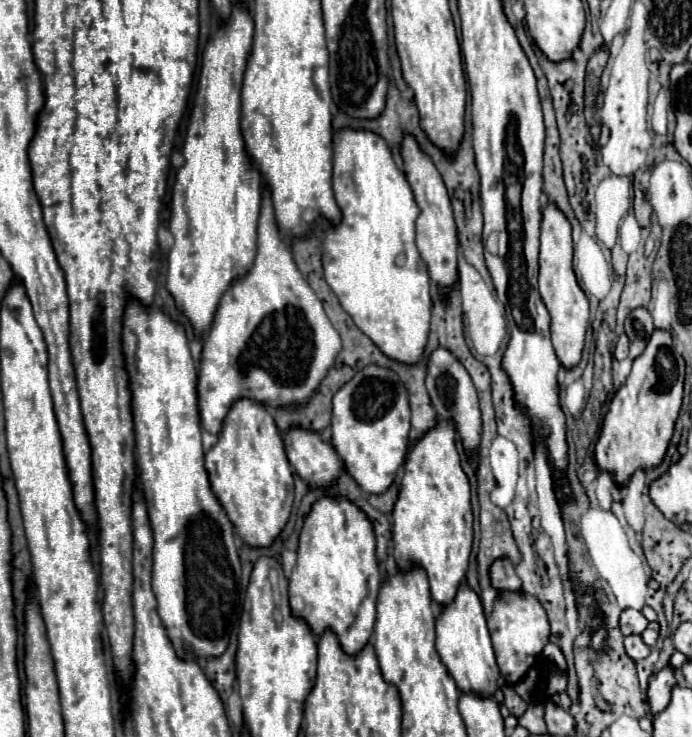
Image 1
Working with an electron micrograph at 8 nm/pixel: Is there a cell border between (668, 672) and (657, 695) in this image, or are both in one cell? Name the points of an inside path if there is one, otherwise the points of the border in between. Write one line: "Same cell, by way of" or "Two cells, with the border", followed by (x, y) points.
Same cell, by way of (660, 687)

